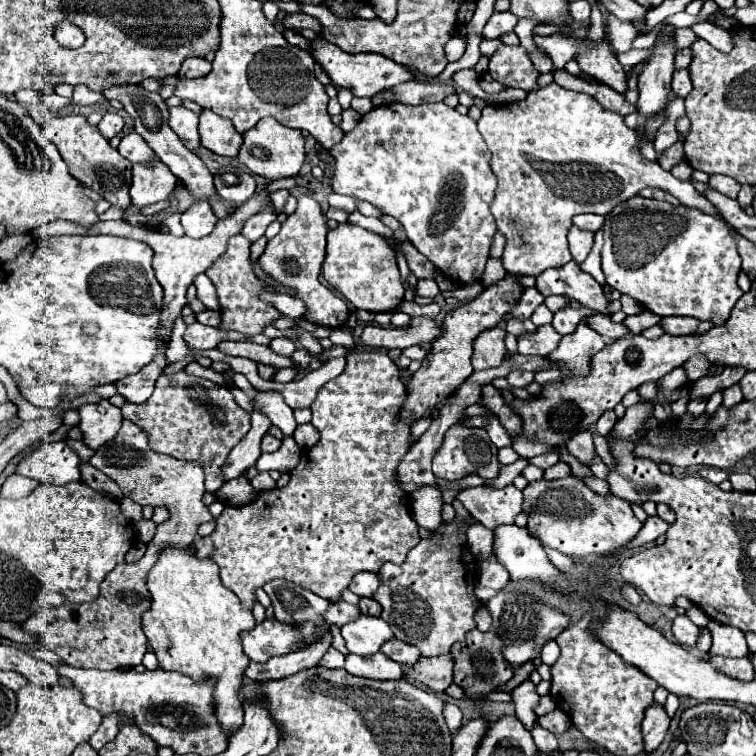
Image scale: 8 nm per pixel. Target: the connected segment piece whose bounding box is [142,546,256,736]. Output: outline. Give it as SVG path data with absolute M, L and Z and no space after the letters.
M190 546L162 548L156 564L146 576L152 604L142 614L142 630L158 656L162 670L176 670L194 680L216 678L216 714L226 734L242 726L238 690L244 682L242 670L250 662L242 650L240 632L256 626L252 610L246 610L238 596L220 580L220 568L212 558L198 558Z

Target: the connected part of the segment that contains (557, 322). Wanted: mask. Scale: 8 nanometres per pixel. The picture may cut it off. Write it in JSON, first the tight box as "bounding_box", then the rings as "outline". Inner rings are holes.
{"bounding_box":[552,306,588,336],"outline":[[[566,306],[566,308],[562,308],[562,310],[558,310],[558,312],[554,314],[552,326],[554,326],[554,330],[558,330],[558,334],[562,334],[562,336],[572,334],[572,332],[576,330],[578,322],[580,322],[586,314],[588,314],[588,310],[582,310],[582,308],[580,308],[580,310],[574,310],[574,308]]]}

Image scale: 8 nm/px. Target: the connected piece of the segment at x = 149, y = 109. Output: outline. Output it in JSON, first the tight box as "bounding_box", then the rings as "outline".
{"bounding_box":[102,84,216,200],"outline":[[[114,84],[114,86],[110,86],[110,88],[104,88],[102,90],[102,96],[106,98],[106,100],[118,100],[122,106],[124,106],[124,110],[134,118],[134,130],[148,142],[148,146],[160,156],[160,160],[170,168],[170,172],[176,176],[176,178],[180,178],[186,186],[188,186],[188,190],[196,196],[196,200],[204,200],[204,198],[208,198],[208,196],[214,196],[216,194],[216,190],[214,190],[214,186],[212,186],[212,174],[210,174],[210,170],[206,168],[206,164],[194,154],[194,152],[190,152],[184,144],[182,144],[182,140],[172,132],[172,128],[168,126],[168,106],[166,106],[166,102],[160,98],[160,94],[154,94],[154,92],[148,92],[148,90],[144,90],[140,84]]]}

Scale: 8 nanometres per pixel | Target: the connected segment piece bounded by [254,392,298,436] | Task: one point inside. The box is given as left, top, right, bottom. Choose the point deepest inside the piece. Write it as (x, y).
(277, 410)

